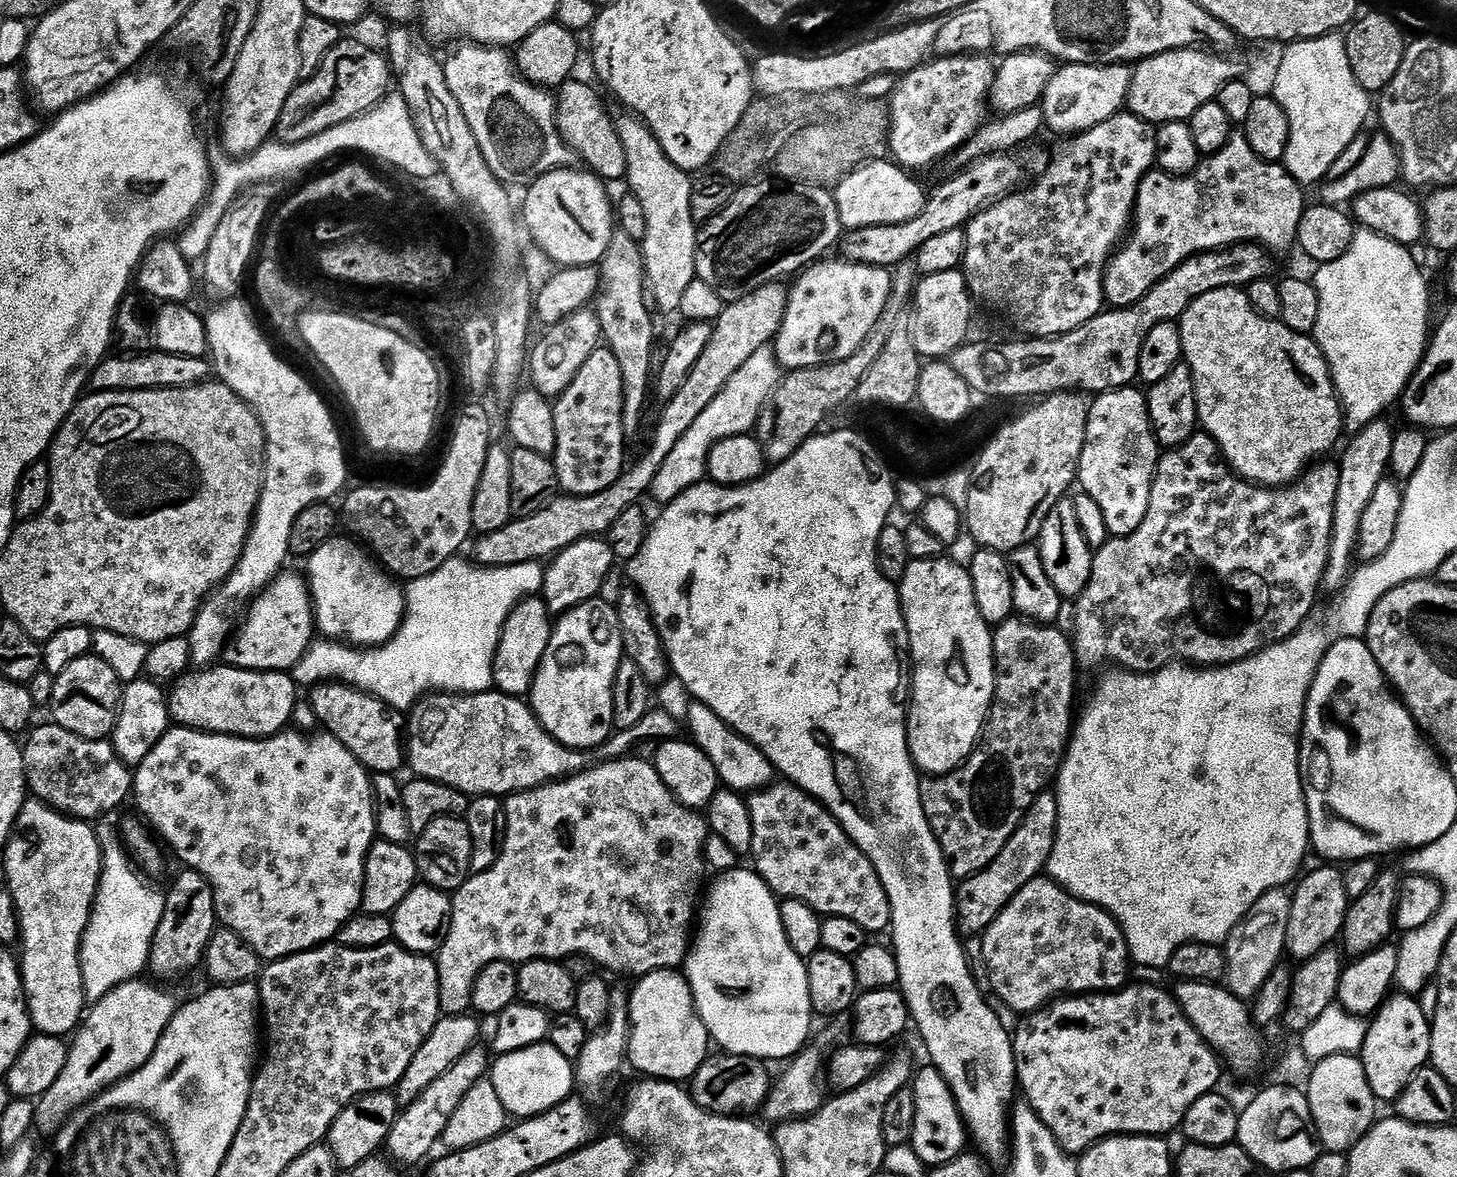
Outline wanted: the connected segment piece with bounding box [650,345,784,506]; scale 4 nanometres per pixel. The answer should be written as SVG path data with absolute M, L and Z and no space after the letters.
M771 345L758 350L737 373L732 375L718 397L710 402L710 406L698 416L697 421L690 426L690 430L682 436L681 441L670 450L670 454L662 464L662 469L655 475L650 494L658 502L657 505L669 504L686 489L701 483L707 477L710 450L719 440L747 435L755 429L761 410L764 409L783 376L780 364L776 360L775 349Z

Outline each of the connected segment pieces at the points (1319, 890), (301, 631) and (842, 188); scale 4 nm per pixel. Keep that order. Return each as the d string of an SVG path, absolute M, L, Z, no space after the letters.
M1336 866L1324 867L1328 868L1316 868L1309 876L1301 875L1295 885L1296 892L1291 893L1290 926L1286 926L1284 950L1289 957L1293 956L1296 962L1314 958L1324 948L1335 945L1344 928L1344 919L1350 903L1346 894L1344 873Z
M285 570L243 613L234 642L226 648L227 663L251 672L288 672L295 669L296 663L307 654L308 647L314 643L316 631L316 617L313 616L312 594L307 579Z
M884 158L873 160L871 164L863 164L858 171L851 172L834 189L838 214L845 229L890 226L910 222L921 216L924 212L926 188L924 192L923 186L912 176L915 175Z

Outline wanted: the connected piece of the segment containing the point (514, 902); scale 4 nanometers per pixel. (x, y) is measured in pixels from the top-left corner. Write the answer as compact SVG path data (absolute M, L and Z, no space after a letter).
M609 760L597 768L587 768L566 780L553 780L528 792L514 792L504 800L506 814L506 838L498 862L485 872L469 875L468 880L452 896L452 925L448 936L435 957L440 979L440 1011L444 1016L462 1016L472 1007L472 987L478 974L490 962L508 960L517 966L528 960L560 960L570 956L589 956L597 965L613 968L616 972L633 972L639 978L645 972L657 972L663 968L679 969L687 960L690 941L694 936L694 921L698 916L698 901L702 896L700 883L706 873L704 848L708 844L708 821L699 811L682 806L678 798L662 782L655 763L644 760Z

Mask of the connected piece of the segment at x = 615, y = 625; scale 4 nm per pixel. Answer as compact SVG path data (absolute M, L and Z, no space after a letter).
M595 598L593 600L588 600L578 607L570 609L569 612L561 615L559 619L555 621L552 629L552 637L546 646L546 654L540 663L540 671L536 673L536 677L532 683L532 691L530 693L530 707L532 711L536 713L542 727L544 727L554 739L558 742L562 742L568 748L583 748L585 750L597 748L598 745L603 744L614 731L612 722L612 687L614 686L616 671L624 656L624 647L622 646L622 630L620 629L618 614L616 613L615 607L613 607L611 603L607 604L607 602L602 599L603 598Z

